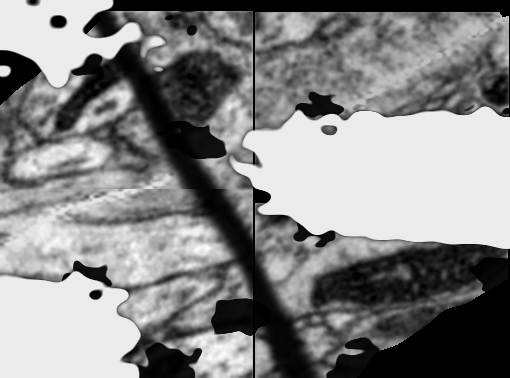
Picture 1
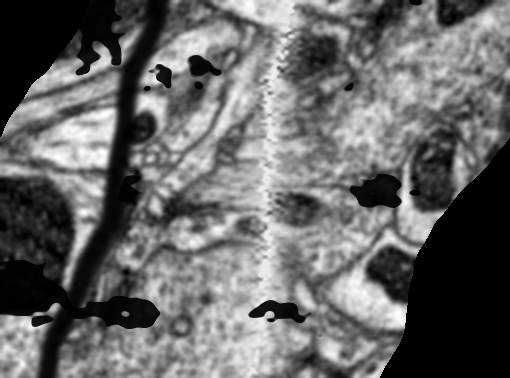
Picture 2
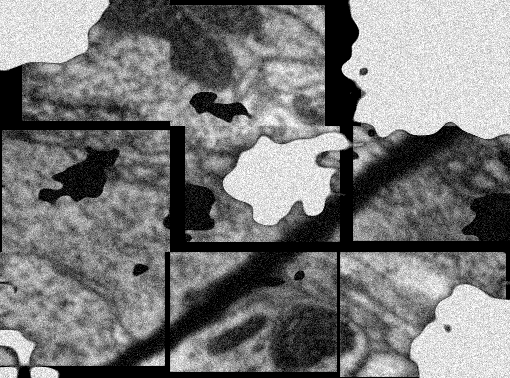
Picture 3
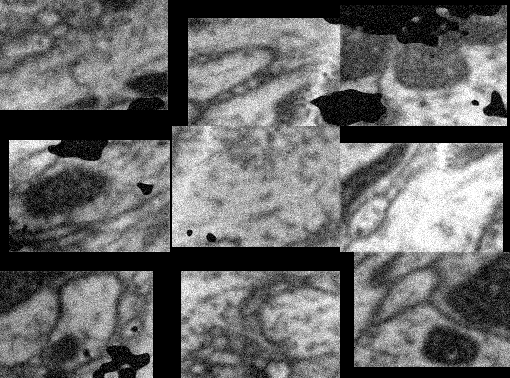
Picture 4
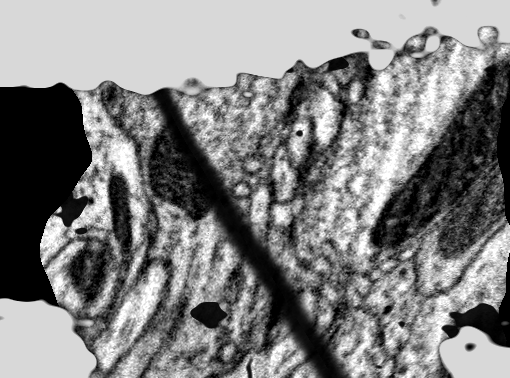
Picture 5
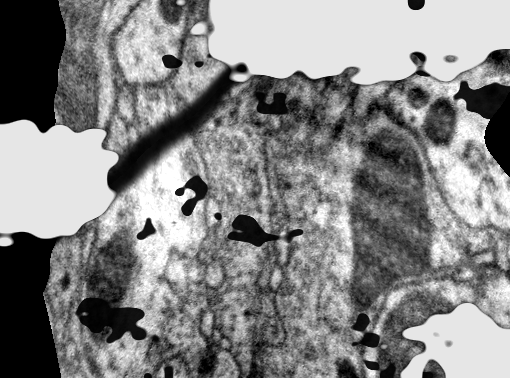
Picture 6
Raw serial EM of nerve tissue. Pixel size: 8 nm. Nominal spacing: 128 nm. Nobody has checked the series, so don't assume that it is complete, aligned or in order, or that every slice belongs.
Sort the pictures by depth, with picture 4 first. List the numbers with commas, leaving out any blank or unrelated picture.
4, 6, 1, 5, 3, 2

